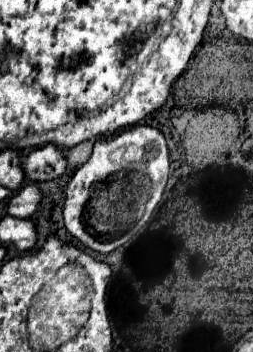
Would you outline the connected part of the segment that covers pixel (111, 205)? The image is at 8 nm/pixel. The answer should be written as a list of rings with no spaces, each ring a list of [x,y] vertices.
[[[136,125],[110,139],[98,139],[90,159],[74,173],[66,189],[64,223],[68,233],[98,253],[110,253],[132,241],[160,203],[168,167],[166,139],[154,127]]]

